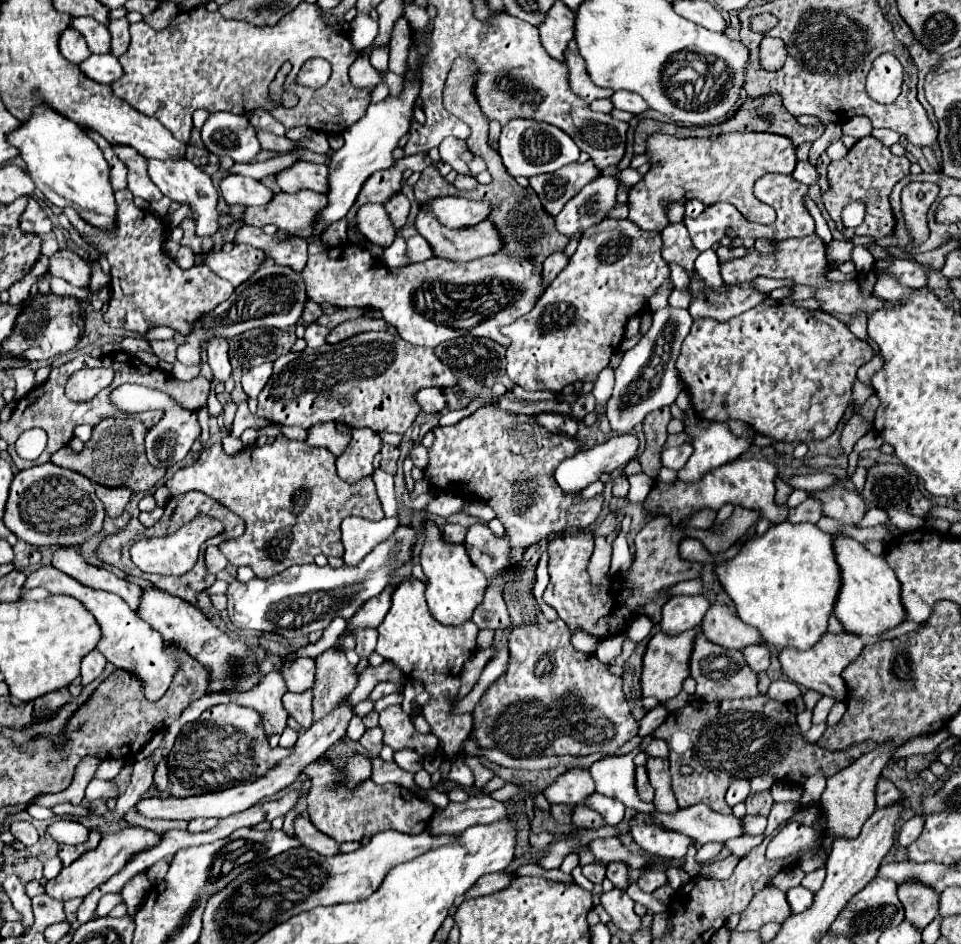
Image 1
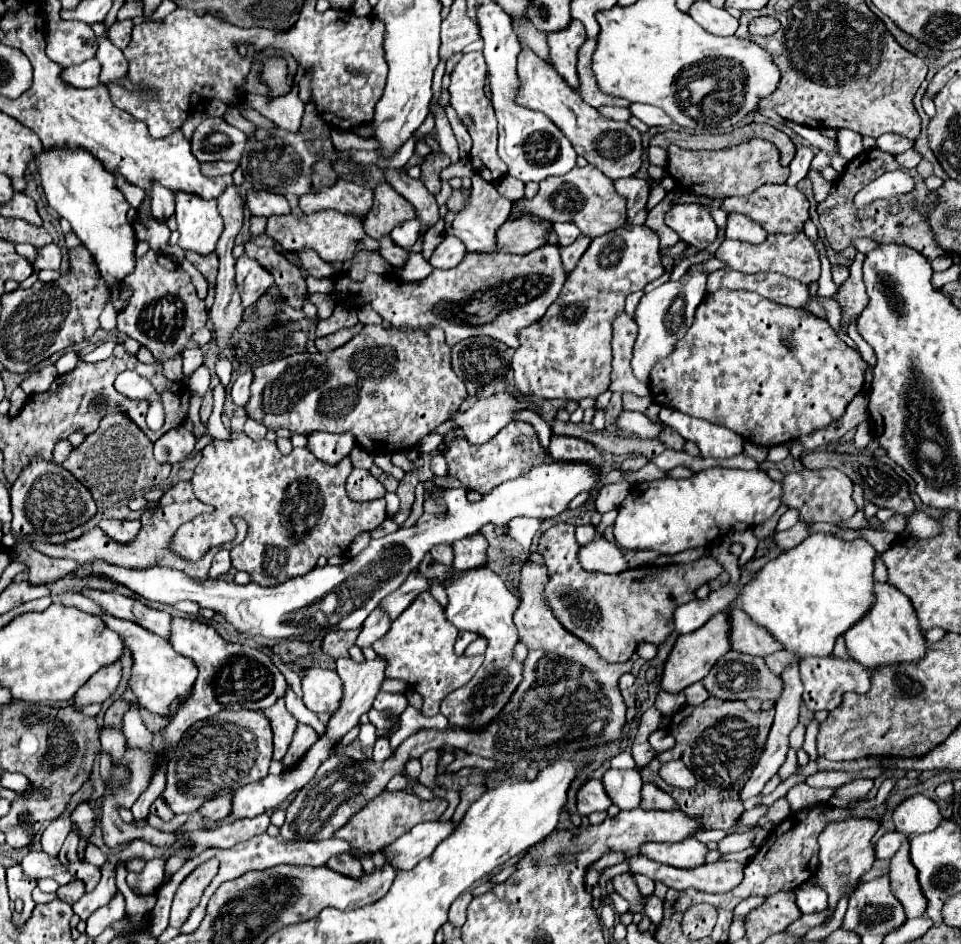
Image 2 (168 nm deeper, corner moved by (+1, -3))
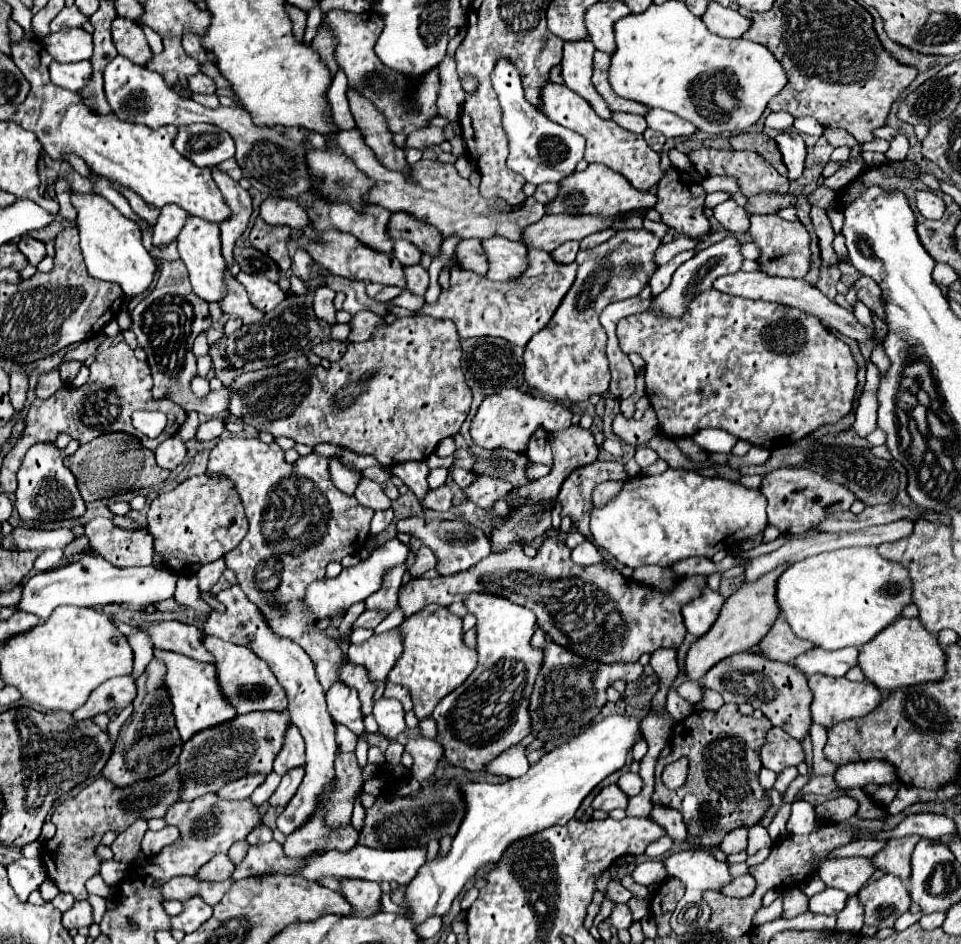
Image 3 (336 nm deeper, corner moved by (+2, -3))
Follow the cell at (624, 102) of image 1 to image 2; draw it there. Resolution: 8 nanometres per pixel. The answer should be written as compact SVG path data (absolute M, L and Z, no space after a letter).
M631 104L629 108L633 112L635 118L643 120L647 126L663 126L669 128L673 124L673 120L657 106L647 106L647 104Z

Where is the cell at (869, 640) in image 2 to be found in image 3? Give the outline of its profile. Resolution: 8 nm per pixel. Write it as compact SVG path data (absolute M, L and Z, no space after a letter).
M900 616L890 628L884 628L870 640L870 644L860 646L858 652L858 666L862 668L864 676L876 684L880 690L894 690L908 684L918 682L932 682L944 676L944 650L938 646L934 634L930 634L918 618Z

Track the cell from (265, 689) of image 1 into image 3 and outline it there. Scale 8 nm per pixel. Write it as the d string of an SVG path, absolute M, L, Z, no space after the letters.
M288 724L284 746L274 760L274 772L278 772L282 776L296 766L304 766L304 740L302 740L298 728L294 728L294 724Z

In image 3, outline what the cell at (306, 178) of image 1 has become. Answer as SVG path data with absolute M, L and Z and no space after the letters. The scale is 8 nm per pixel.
M346 202L330 204L330 220L338 230L352 234L366 246L382 252L392 252L394 244L386 234L388 218L390 212L378 204L366 204L360 212Z

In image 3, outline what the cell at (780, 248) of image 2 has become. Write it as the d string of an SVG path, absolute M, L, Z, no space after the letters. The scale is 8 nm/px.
M750 216L750 236L752 242L760 248L760 258L758 266L766 274L772 276L792 276L792 278L804 278L810 270L812 262L812 252L810 252L810 234L804 228L802 222L788 222L782 220L780 216Z

